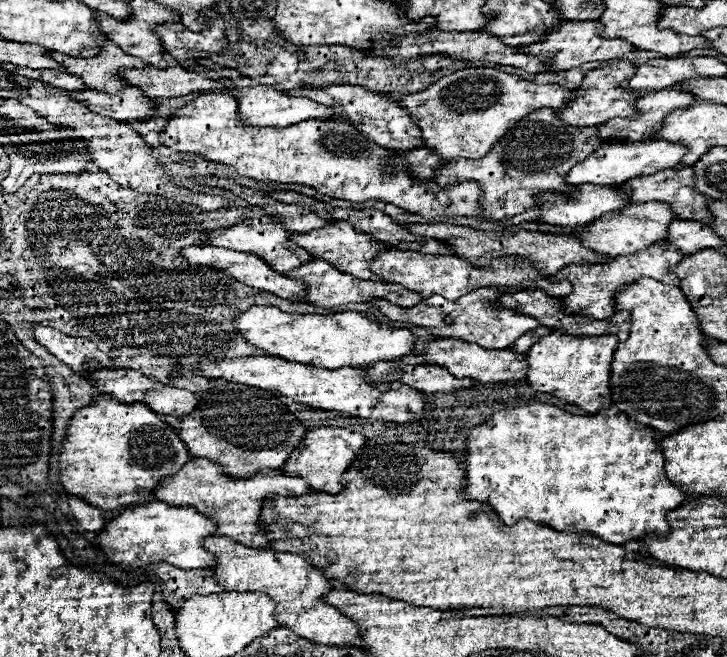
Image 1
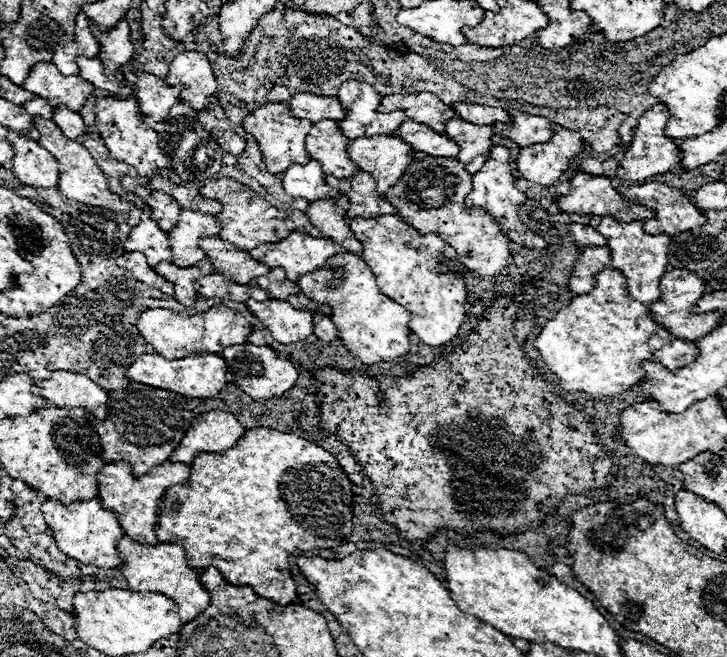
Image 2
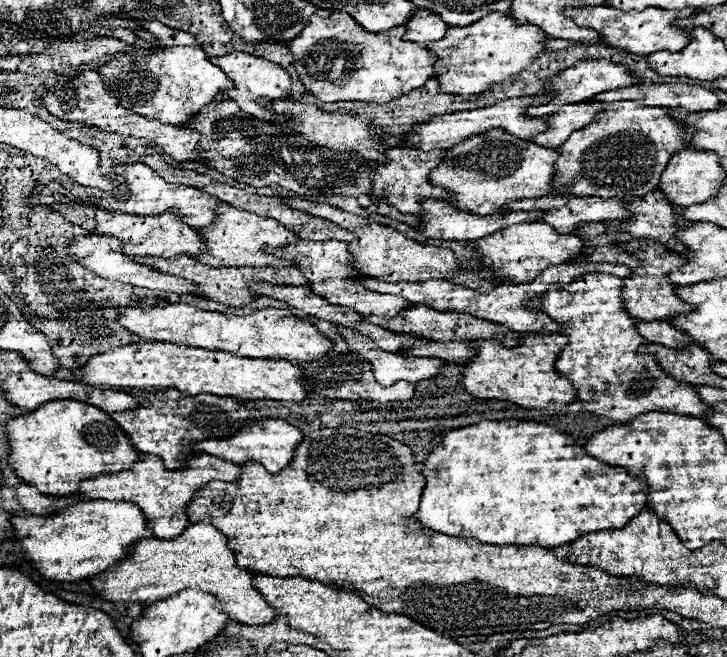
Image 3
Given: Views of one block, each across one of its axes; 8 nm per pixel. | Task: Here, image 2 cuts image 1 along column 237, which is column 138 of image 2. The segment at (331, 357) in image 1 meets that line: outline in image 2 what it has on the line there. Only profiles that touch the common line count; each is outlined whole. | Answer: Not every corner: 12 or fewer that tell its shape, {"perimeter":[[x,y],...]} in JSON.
{"perimeter":[[220,304],[182,316],[148,308],[138,330],[168,358],[220,354],[252,324]]}

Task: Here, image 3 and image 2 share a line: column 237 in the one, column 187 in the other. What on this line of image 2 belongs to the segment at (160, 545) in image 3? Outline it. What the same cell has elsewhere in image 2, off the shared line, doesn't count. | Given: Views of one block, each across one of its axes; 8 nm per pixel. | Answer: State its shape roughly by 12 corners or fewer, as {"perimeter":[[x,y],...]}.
{"perimeter":[[116,544],[130,590],[170,596],[184,622],[210,604],[178,544]]}

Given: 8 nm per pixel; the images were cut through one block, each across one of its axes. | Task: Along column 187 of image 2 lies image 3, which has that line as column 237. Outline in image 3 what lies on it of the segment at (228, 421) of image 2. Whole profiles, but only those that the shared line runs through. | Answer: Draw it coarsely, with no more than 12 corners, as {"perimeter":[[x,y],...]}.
{"perimeter":[[256,420],[228,440],[194,450],[234,464],[256,460],[270,474],[292,462],[304,432]]}

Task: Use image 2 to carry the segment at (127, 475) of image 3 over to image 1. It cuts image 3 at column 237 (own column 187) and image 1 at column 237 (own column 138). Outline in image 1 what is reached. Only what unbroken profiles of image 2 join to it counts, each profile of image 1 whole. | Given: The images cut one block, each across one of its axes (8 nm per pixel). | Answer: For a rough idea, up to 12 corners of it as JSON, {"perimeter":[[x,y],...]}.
{"perimeter":[[192,458],[160,480],[152,500],[196,506],[214,536],[262,548],[268,494],[302,496],[308,486],[280,470],[224,476]]}

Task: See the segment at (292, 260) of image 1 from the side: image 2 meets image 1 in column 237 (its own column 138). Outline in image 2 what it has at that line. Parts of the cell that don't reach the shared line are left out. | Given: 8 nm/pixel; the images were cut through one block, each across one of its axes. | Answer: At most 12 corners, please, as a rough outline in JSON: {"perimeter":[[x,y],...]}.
{"perimeter":[[150,216],[132,228],[126,252],[142,252],[154,268],[172,262],[168,234]]}

